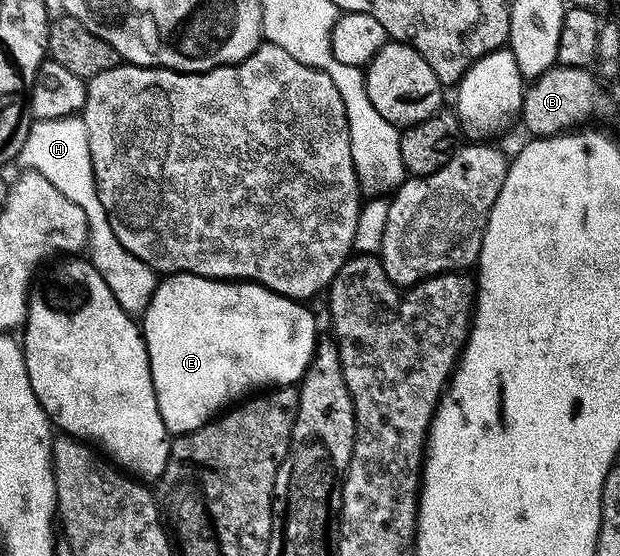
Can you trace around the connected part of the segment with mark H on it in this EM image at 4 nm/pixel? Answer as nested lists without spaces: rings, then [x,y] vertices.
[[[73,115],[58,120],[33,122],[16,161],[18,165],[22,165],[21,168],[44,175],[62,195],[66,195],[66,199],[71,199],[78,207],[82,207],[88,220],[92,266],[99,269],[102,279],[106,279],[106,287],[114,291],[114,299],[118,299],[126,312],[133,315],[143,314],[156,290],[158,274],[149,265],[142,263],[142,259],[121,249],[118,239],[112,234],[106,207],[102,207],[96,194],[96,180],[92,174],[90,145],[83,116]]]

